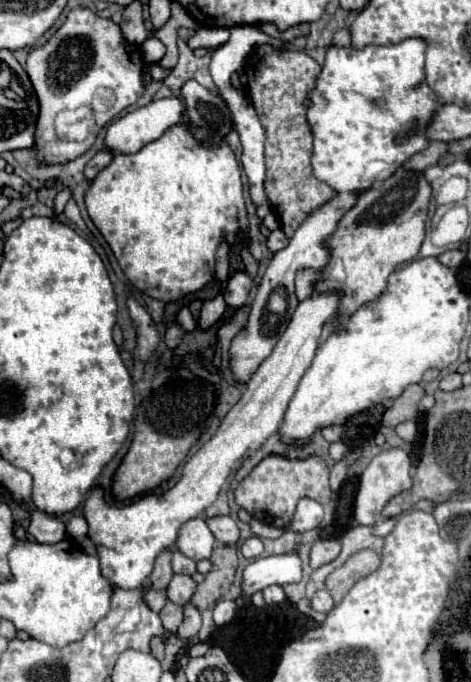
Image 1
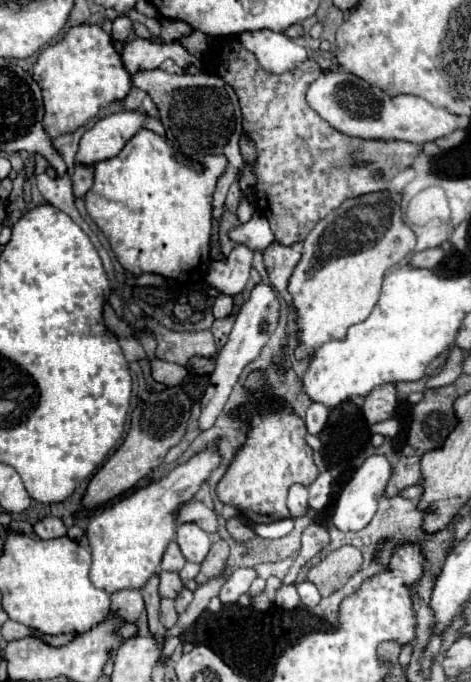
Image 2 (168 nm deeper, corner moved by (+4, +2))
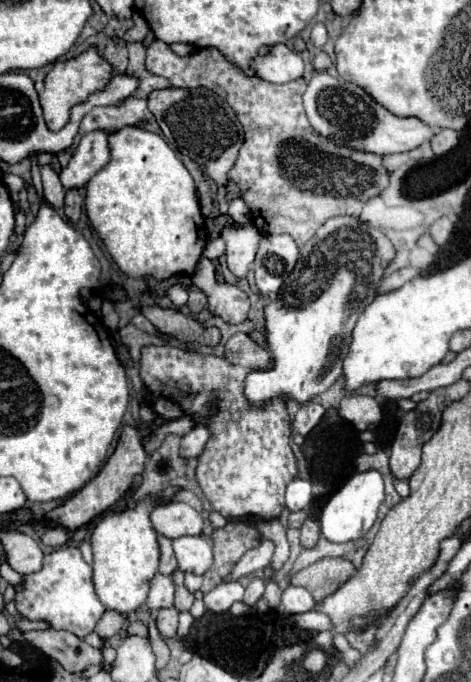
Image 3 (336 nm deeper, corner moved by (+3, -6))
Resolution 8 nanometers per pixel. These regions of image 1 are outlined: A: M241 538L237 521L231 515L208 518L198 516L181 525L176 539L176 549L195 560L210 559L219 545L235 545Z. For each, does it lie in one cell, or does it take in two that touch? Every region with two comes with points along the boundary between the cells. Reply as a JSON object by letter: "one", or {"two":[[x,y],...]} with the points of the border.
{"A":{"two":[[206,517],[206,524],[217,544]]}}

